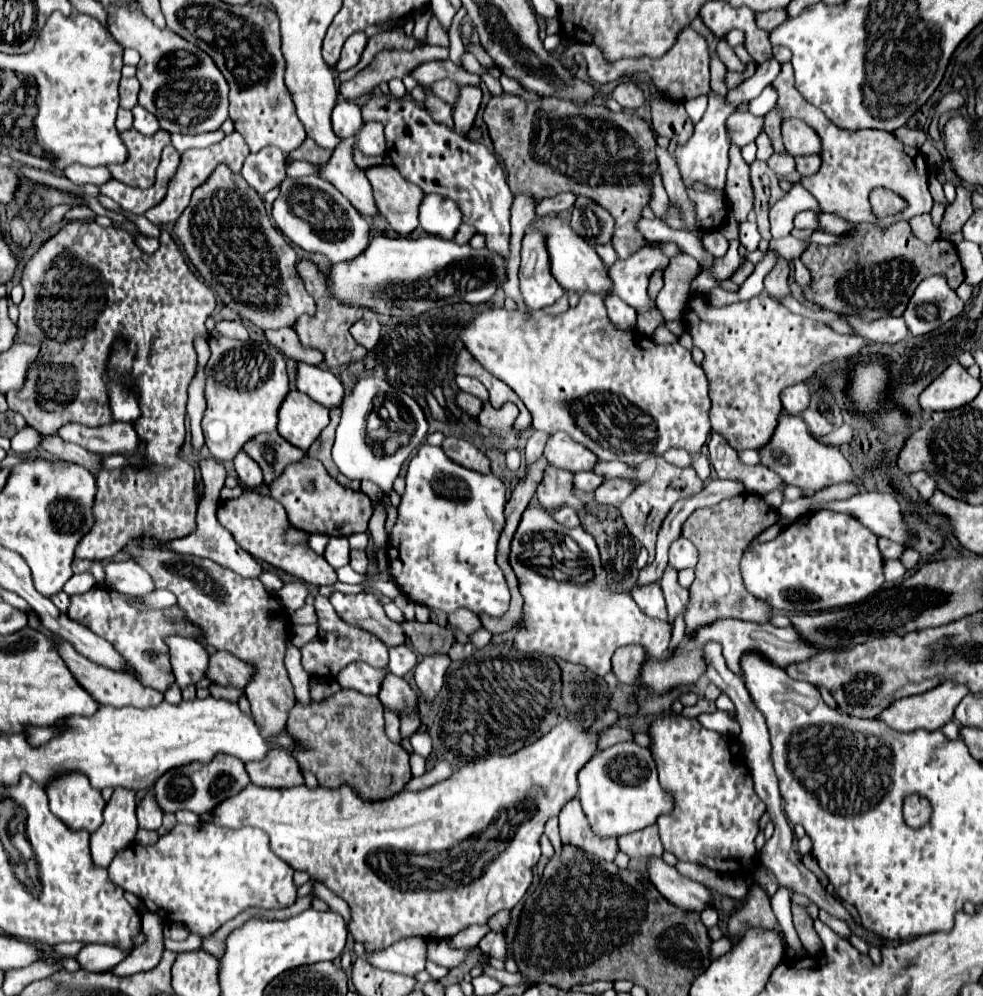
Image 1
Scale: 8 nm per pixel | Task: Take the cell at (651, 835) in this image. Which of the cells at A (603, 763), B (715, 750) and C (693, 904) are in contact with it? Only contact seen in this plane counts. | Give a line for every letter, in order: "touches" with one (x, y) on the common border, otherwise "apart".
A: touches (637, 830)
B: touches (659, 838)
C: touches (652, 857)

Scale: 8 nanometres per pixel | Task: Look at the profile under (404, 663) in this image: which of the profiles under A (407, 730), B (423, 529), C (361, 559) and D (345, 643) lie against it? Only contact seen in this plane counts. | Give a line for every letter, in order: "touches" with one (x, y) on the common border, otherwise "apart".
A: apart
B: apart
C: apart
D: touches (388, 657)

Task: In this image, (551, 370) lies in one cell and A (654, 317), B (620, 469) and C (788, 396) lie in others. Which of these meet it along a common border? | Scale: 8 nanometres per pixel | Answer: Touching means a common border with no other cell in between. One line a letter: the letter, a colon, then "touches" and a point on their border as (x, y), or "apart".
A: touches (642, 333)
B: touches (619, 461)
C: apart

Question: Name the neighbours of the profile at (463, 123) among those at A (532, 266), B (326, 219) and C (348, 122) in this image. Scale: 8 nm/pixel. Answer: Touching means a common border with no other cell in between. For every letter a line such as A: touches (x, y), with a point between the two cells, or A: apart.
A: apart
B: apart
C: apart

